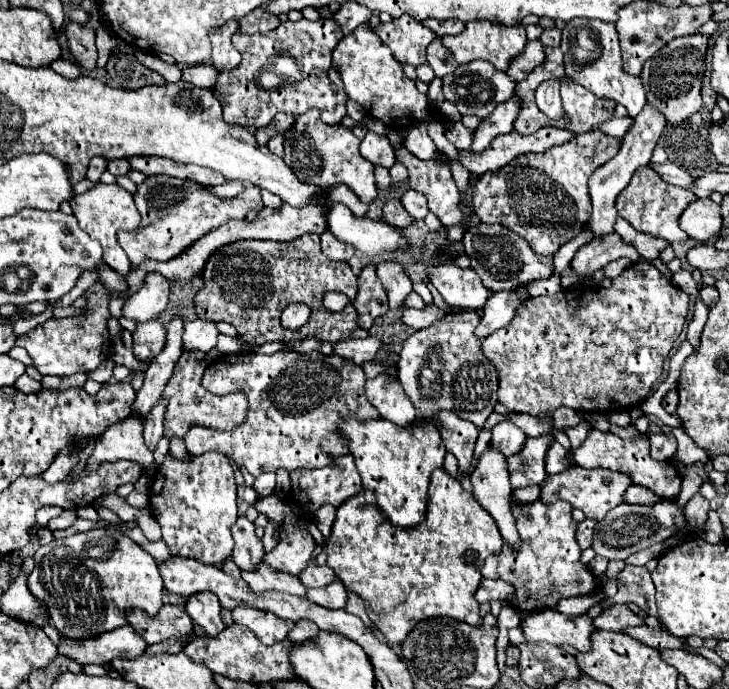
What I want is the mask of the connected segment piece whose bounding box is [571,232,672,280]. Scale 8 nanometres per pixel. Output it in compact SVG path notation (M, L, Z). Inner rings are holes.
M609 234L609 238L595 238L591 240L589 244L585 244L573 258L571 266L581 274L593 274L595 270L607 266L609 262L613 260L619 260L619 258L629 258L632 262L637 260L638 262L651 262L660 272L663 272L669 280L672 280L672 273L659 258L655 260L647 260L643 258L635 248L633 244L629 242L623 242L623 238L619 234Z

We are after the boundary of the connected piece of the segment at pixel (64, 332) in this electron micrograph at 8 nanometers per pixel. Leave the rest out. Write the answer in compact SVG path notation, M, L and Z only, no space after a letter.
M95 282L89 290L83 292L87 298L87 304L83 306L83 314L73 316L73 318L51 318L31 332L23 334L17 338L17 346L25 348L27 354L33 360L33 366L41 370L41 374L53 374L53 376L69 376L75 372L89 372L97 368L105 358L109 358L109 328L107 320L111 318L109 314L109 300L111 300L111 290L105 288L101 282Z

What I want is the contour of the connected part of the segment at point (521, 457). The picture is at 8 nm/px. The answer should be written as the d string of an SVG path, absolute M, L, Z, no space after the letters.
M541 436L541 438L529 438L525 448L515 454L509 456L509 474L511 474L511 486L513 488L525 488L525 486L533 486L533 484L543 484L547 478L545 472L545 452L549 450L549 446L553 444L553 436Z

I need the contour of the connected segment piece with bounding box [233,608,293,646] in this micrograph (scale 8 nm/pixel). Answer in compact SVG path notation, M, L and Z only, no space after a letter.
M235 608L233 622L247 626L263 644L269 644L269 646L285 640L289 630L293 628L293 622L255 608Z

